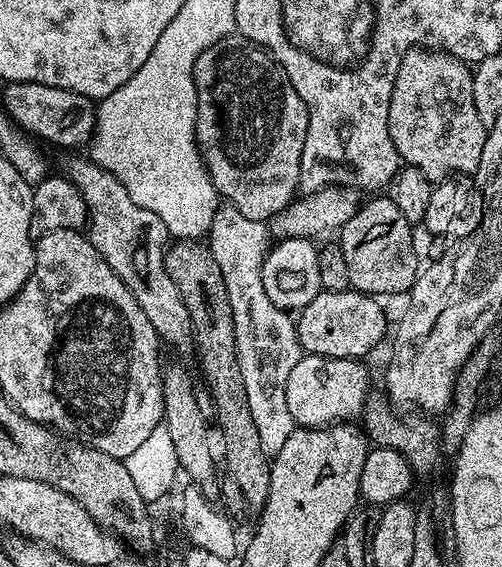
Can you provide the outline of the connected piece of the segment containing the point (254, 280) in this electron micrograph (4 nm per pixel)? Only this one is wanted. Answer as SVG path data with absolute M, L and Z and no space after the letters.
M229 203L218 205L212 226L207 235L207 245L219 265L231 303L232 320L235 323L236 350L239 352L239 368L247 389L251 416L258 429L259 440L266 453L274 454L287 442L291 432L297 429L294 417L287 405L288 377L295 364L303 356L298 339L296 321L288 311L271 302L263 288L262 264L269 251L268 225L250 220Z

